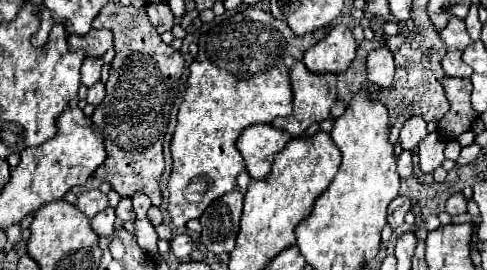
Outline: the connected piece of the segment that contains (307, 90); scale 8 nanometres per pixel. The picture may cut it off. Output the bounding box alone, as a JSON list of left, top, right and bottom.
[272,61,336,137]

